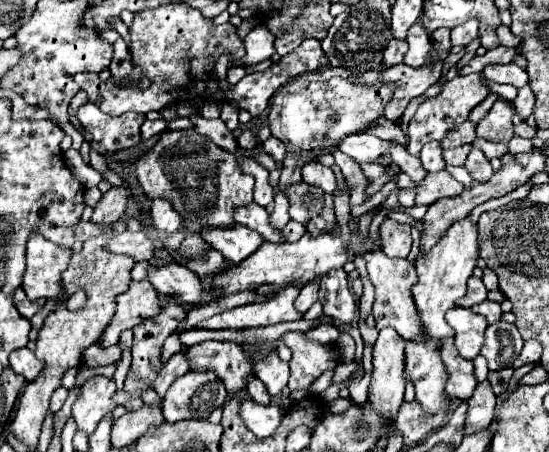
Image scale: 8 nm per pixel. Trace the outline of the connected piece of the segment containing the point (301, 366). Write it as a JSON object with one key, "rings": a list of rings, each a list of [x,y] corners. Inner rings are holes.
{"rings":[[[287,332],[281,336],[281,342],[291,350],[289,390],[309,388],[325,370],[333,370],[341,362],[335,342],[321,344],[307,340],[303,332]]]}

